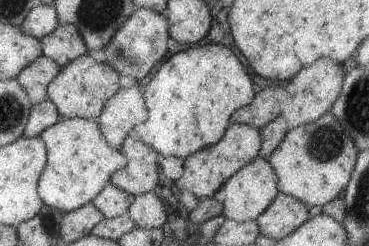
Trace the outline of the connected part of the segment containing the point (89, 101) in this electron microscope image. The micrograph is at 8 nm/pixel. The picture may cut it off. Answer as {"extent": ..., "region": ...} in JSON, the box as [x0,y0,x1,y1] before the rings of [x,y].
{"extent":[46,54,119,120],"region":[[[86,54],[75,57],[68,65],[60,67],[59,73],[47,85],[46,99],[57,109],[60,120],[78,118],[96,120],[109,100],[119,89],[117,71],[104,63],[98,55]]]}

